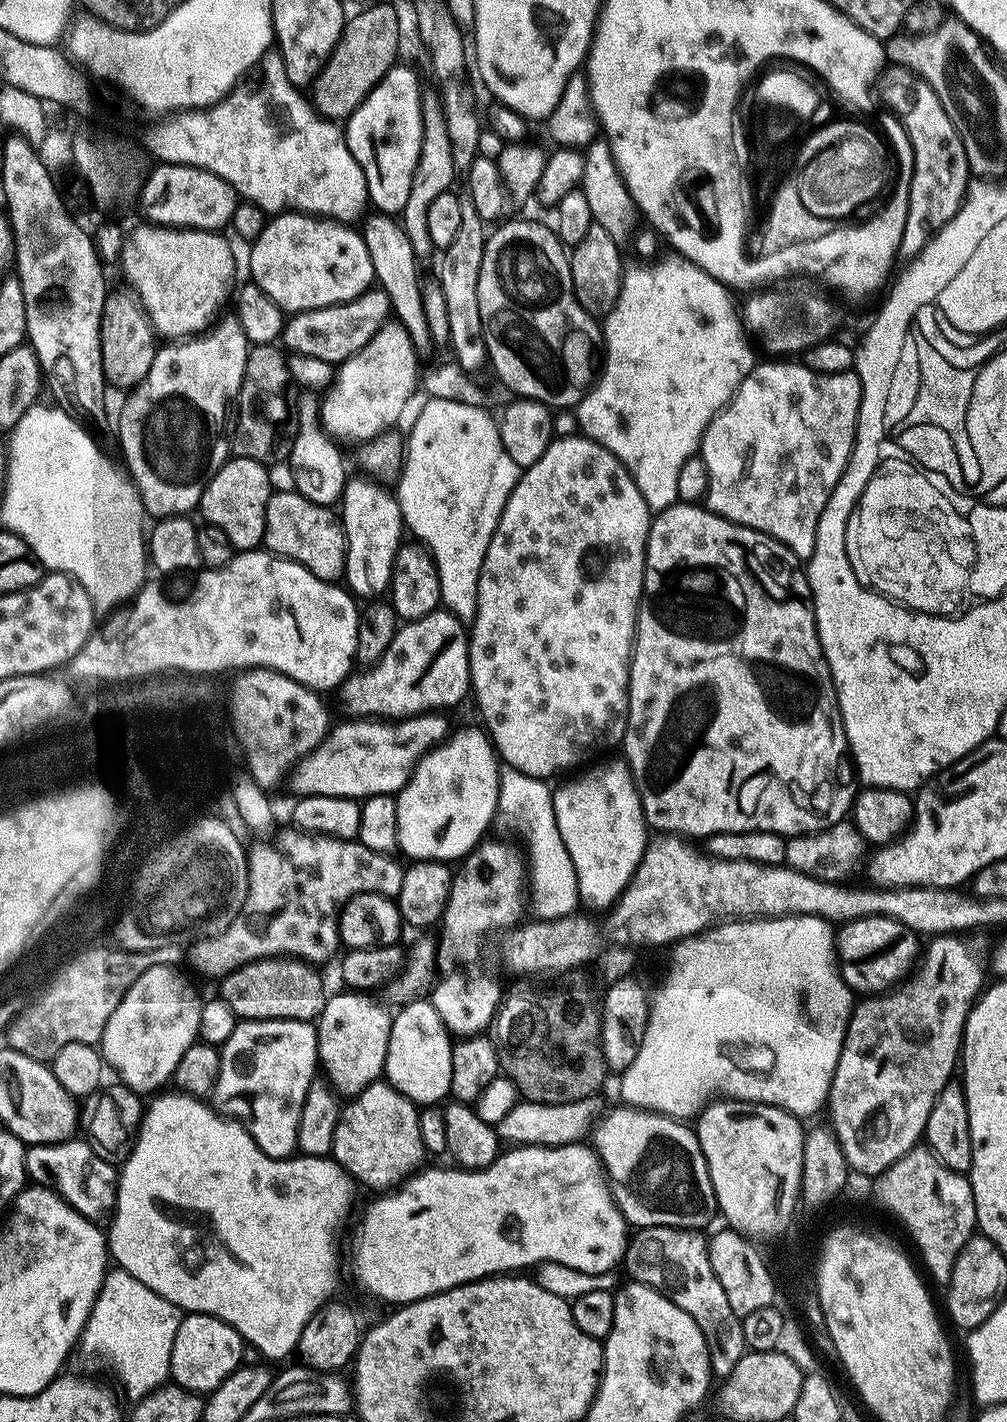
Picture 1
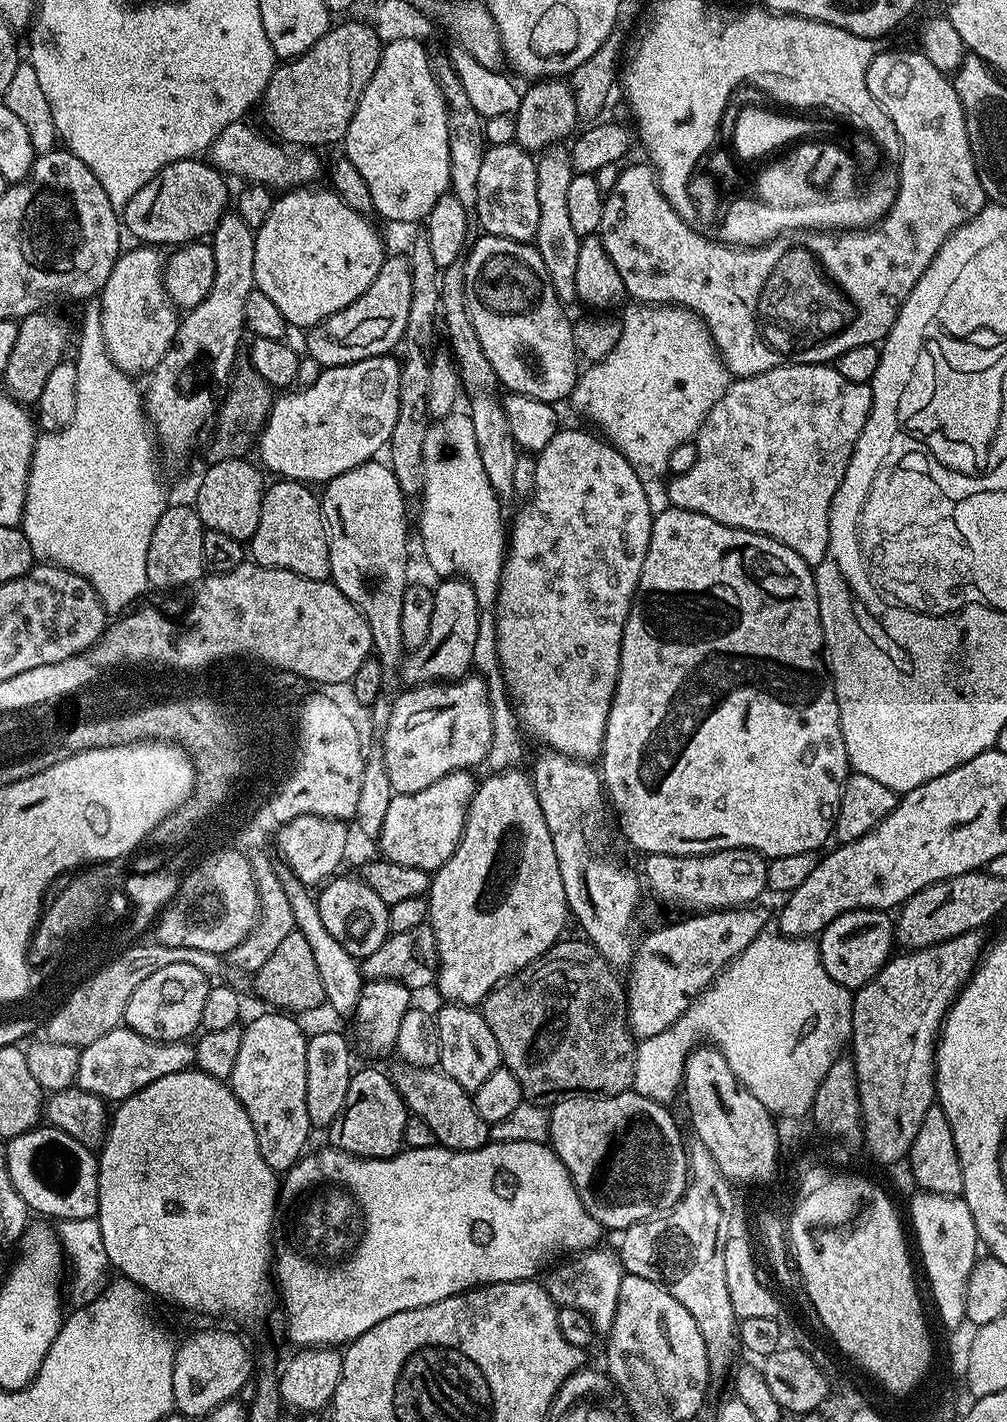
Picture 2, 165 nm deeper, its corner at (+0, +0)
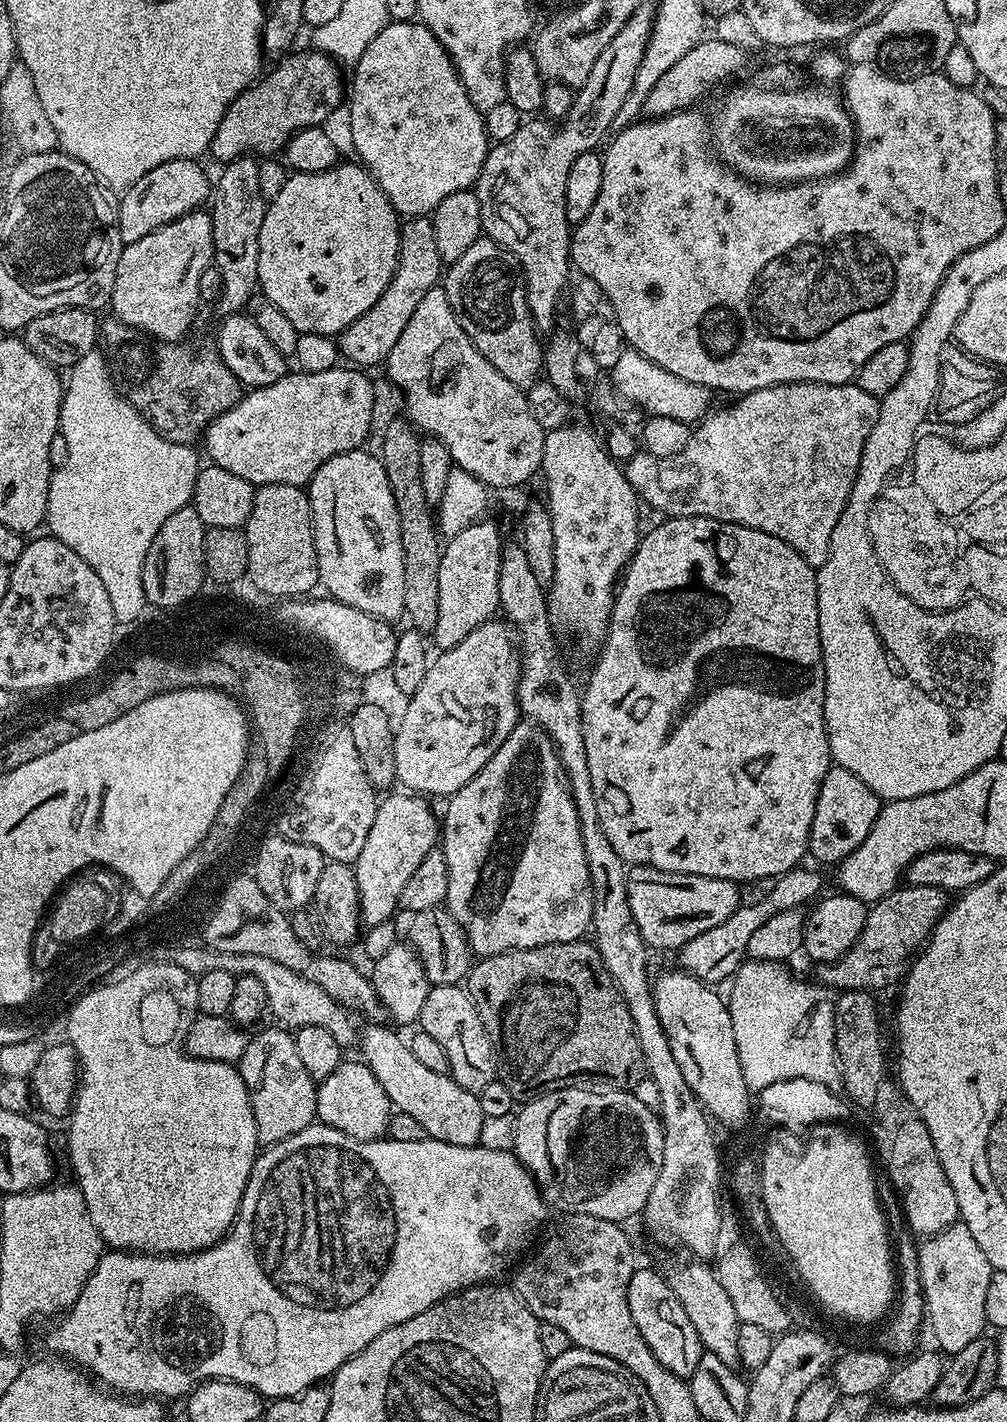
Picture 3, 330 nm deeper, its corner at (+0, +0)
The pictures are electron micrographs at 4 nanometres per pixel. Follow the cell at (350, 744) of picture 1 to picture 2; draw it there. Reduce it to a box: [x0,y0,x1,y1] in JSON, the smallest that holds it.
[382,674,492,796]

